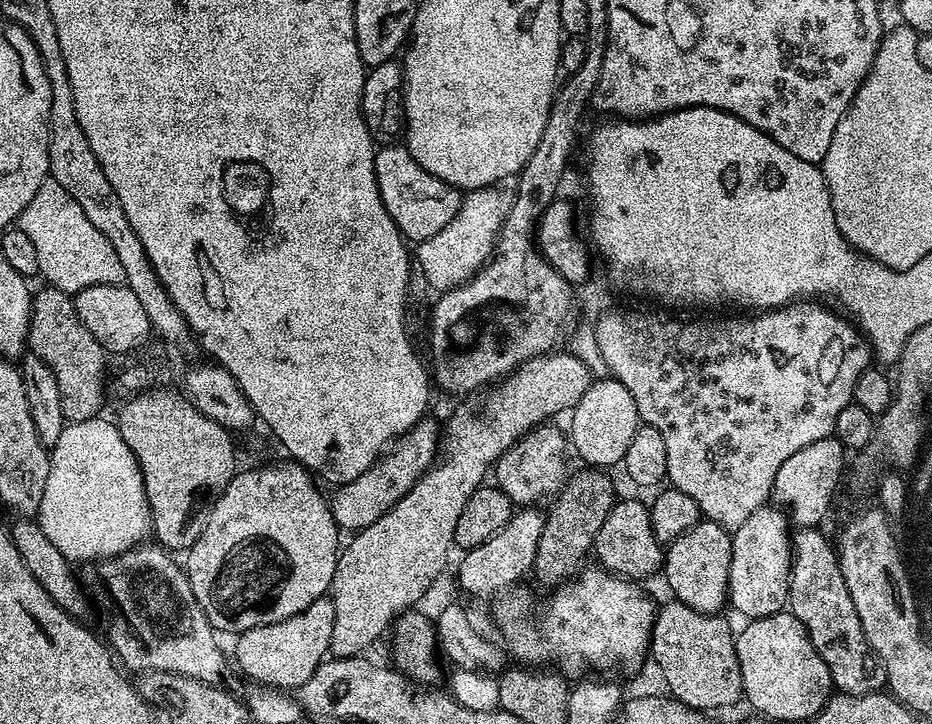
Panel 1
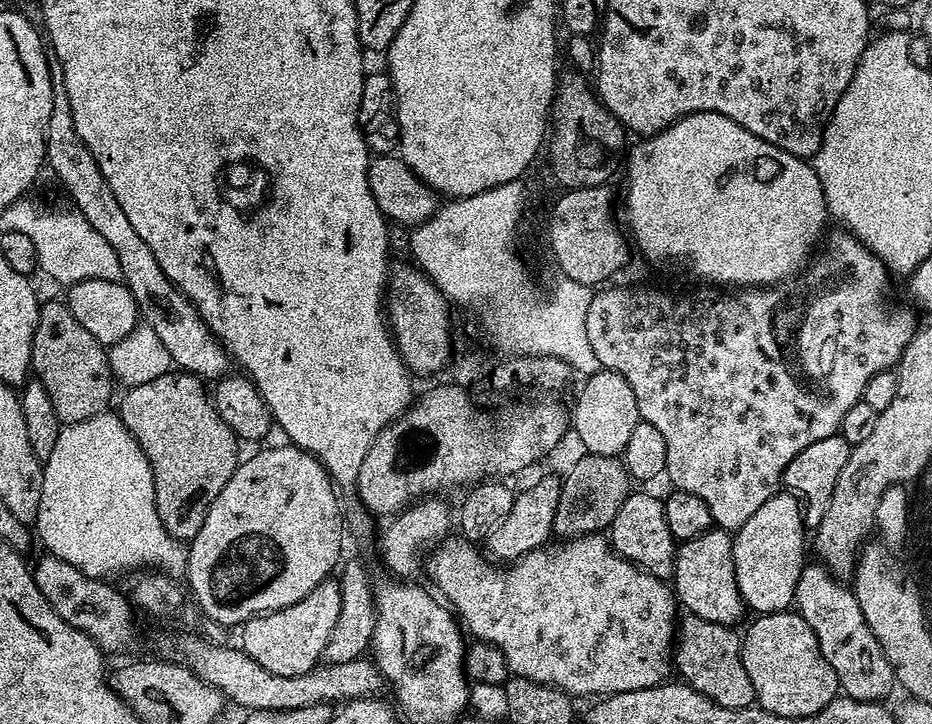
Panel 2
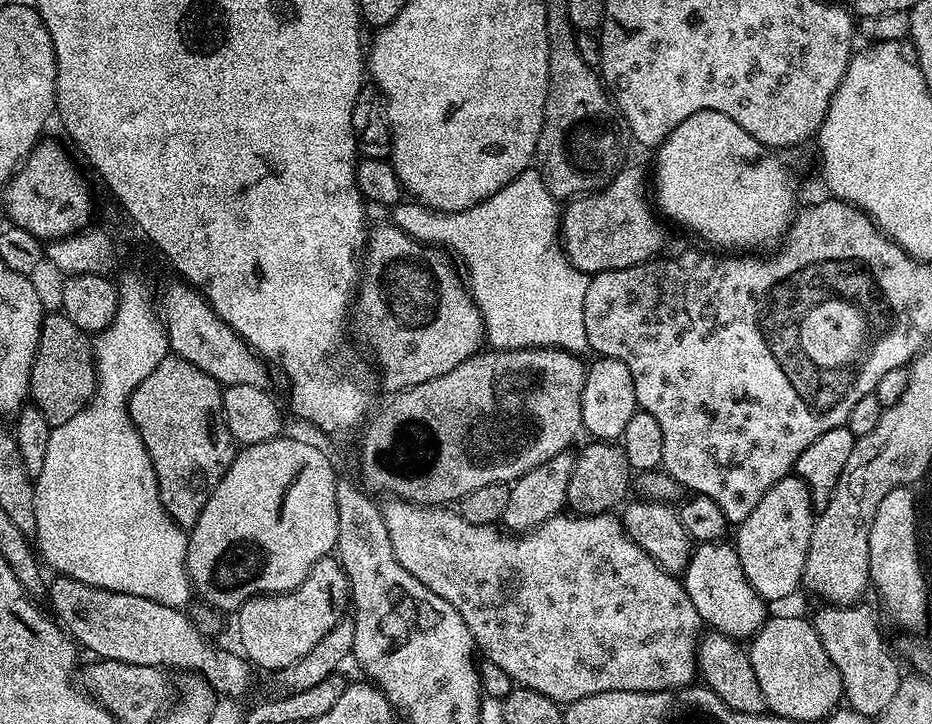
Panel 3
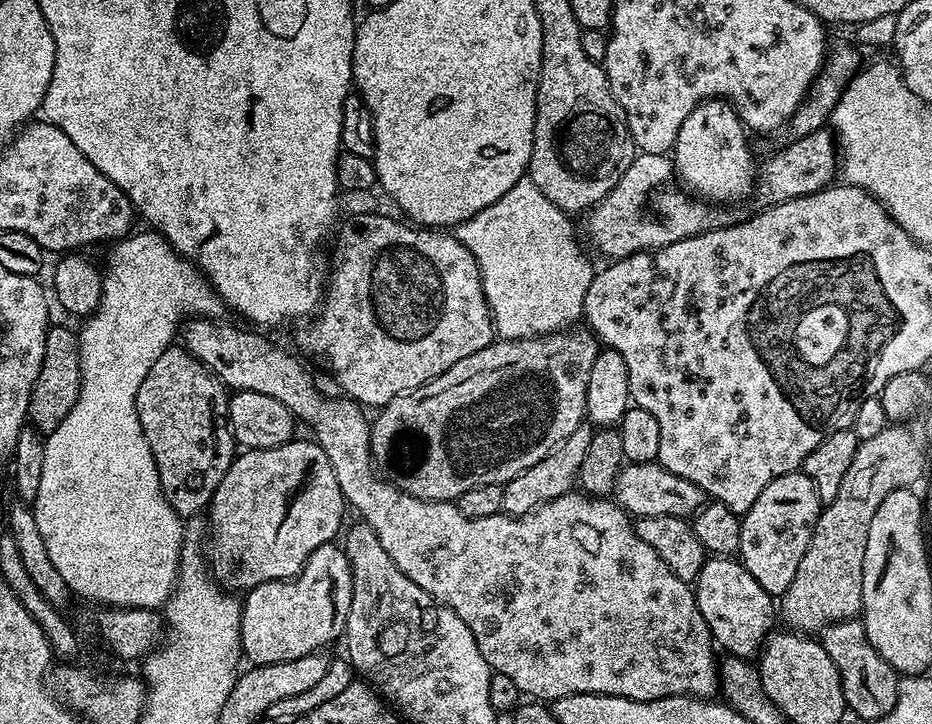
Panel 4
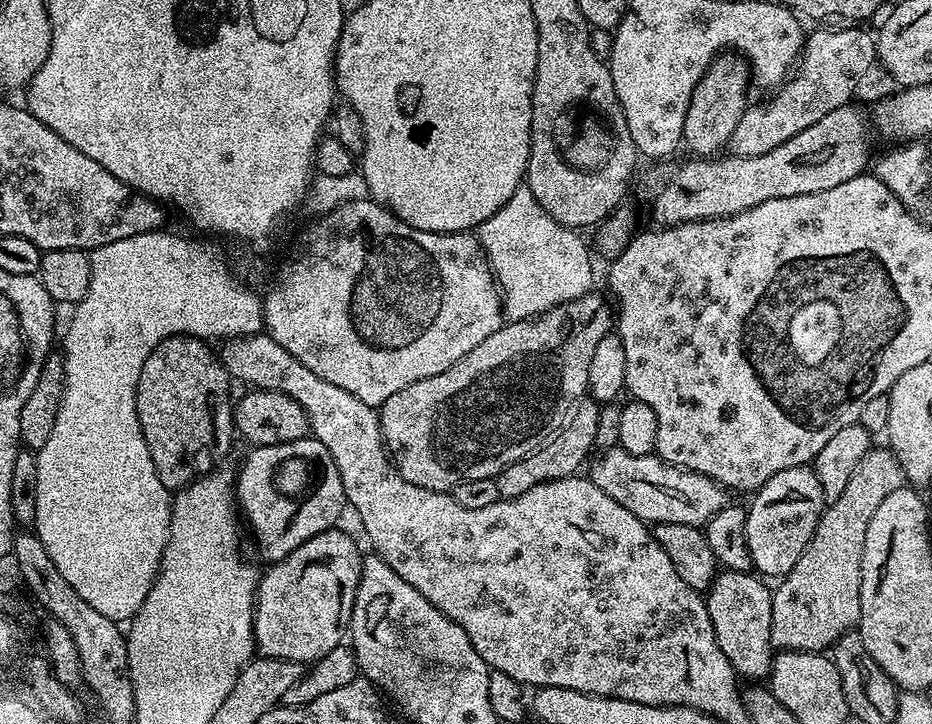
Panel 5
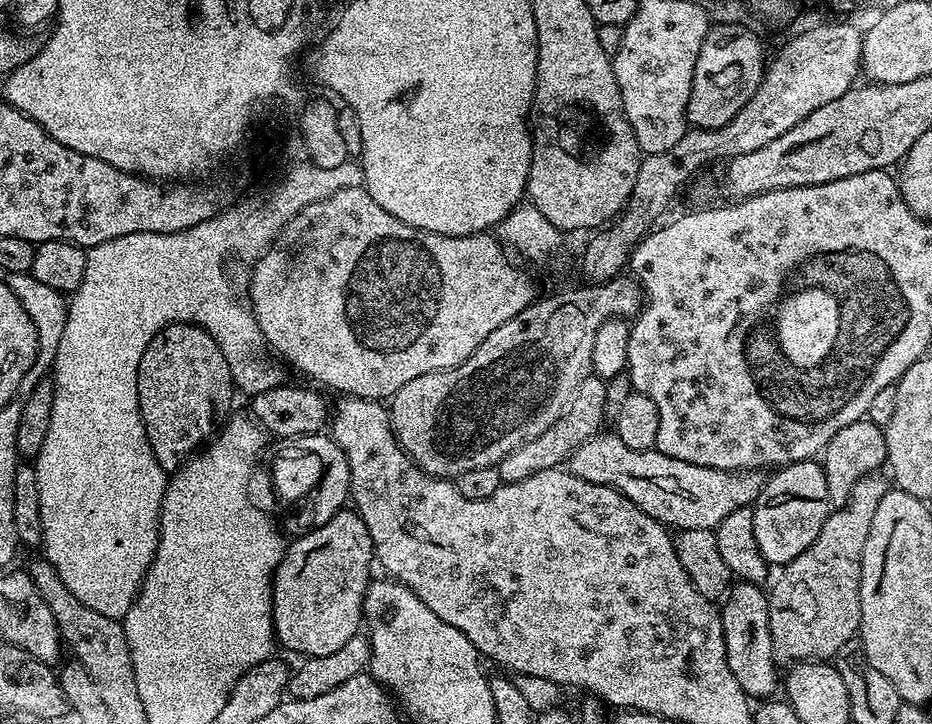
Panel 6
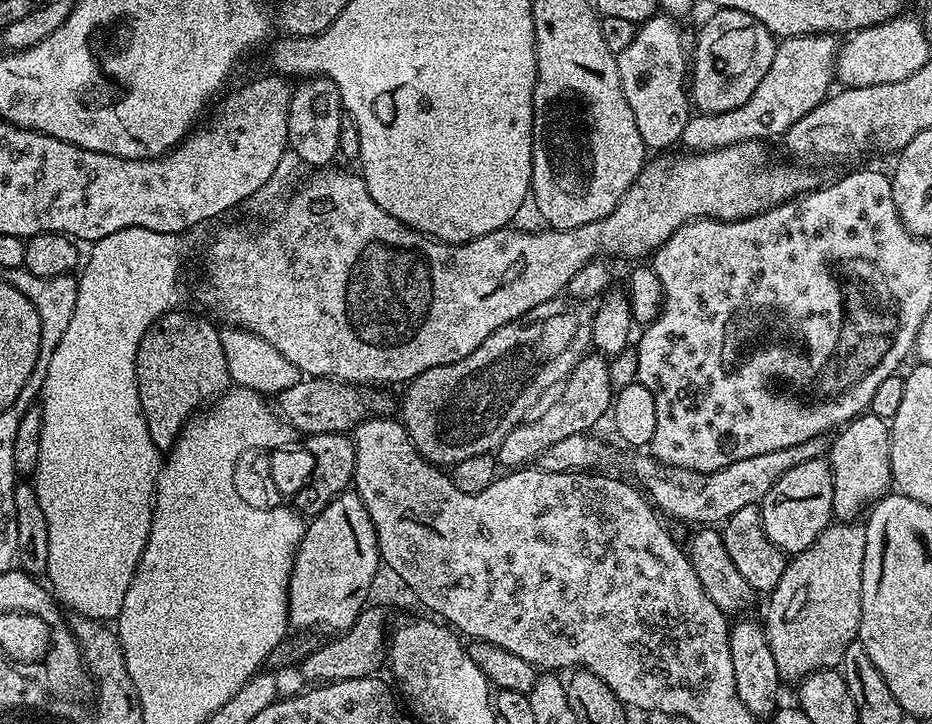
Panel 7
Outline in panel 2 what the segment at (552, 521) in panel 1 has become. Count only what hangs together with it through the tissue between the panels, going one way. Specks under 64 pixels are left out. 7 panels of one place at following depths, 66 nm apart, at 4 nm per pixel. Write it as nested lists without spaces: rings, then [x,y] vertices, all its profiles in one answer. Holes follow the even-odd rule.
[[[591,454],[581,455],[581,460],[572,464],[568,473],[563,473],[558,494],[558,510],[554,510],[553,533],[560,538],[573,536],[590,536],[603,533],[611,528],[614,522],[614,514],[618,514],[622,502],[626,502],[630,491],[630,477],[624,469],[624,461],[620,456],[594,456]]]

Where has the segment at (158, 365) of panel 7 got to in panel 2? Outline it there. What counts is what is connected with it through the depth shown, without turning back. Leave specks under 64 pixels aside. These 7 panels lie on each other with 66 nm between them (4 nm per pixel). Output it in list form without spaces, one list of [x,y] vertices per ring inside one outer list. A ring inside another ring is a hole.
[[[169,370],[150,382],[131,385],[125,392],[118,415],[150,462],[158,518],[173,538],[190,542],[202,530],[210,502],[234,474],[238,438],[222,422],[205,381],[198,376]]]

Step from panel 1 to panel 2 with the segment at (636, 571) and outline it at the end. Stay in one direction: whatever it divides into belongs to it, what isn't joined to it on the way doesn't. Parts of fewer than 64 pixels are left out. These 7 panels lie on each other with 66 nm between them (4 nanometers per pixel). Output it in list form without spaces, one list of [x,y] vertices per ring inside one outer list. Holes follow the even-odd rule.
[[[629,491],[626,502],[622,502],[618,514],[614,514],[614,522],[606,535],[615,552],[640,565],[645,572],[662,581],[675,577],[678,541],[670,534],[670,526],[666,526],[664,502],[659,495],[656,497],[648,492]]]

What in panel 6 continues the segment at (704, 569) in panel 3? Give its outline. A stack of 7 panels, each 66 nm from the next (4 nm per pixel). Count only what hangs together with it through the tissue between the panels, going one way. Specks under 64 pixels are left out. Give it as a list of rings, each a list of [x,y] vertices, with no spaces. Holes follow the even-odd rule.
[[[733,583],[719,613],[726,642],[726,662],[730,662],[730,671],[734,678],[738,678],[738,686],[742,686],[749,698],[771,697],[775,693],[772,691],[778,688],[778,661],[772,649],[768,621],[768,592],[758,584]]]

